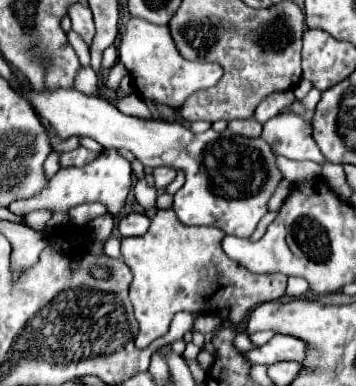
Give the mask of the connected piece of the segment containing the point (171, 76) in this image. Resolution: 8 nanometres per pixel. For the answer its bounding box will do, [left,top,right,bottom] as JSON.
[118,19,222,109]

